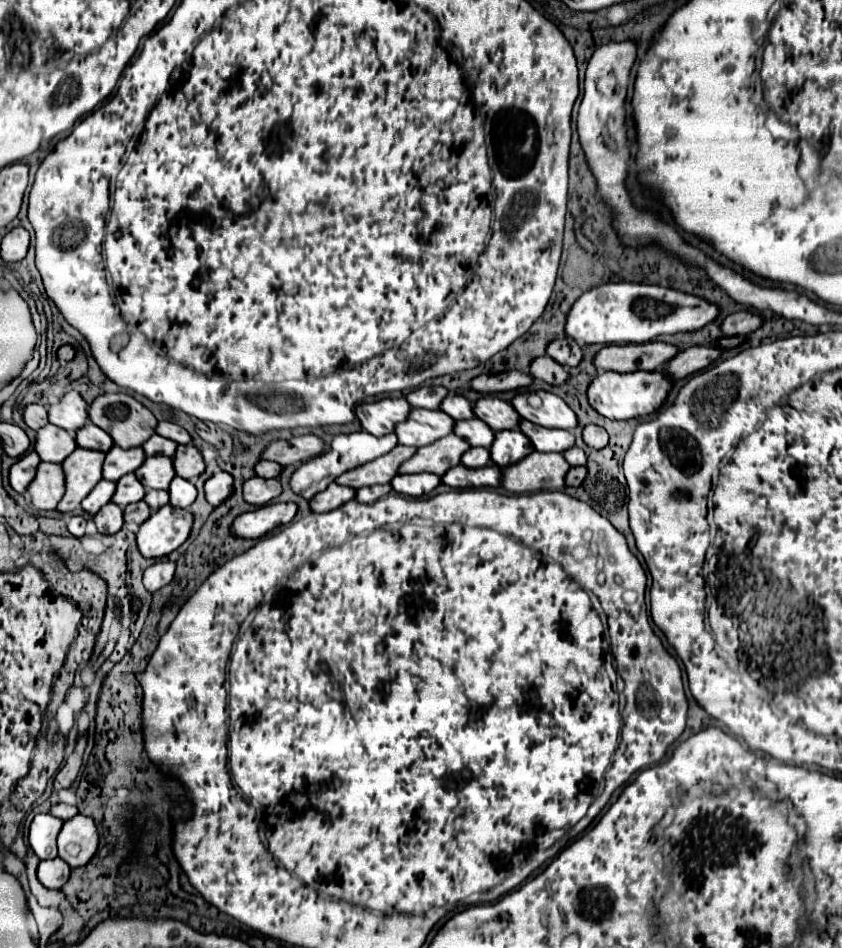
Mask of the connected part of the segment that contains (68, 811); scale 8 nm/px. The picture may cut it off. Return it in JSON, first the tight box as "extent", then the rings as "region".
{"extent":[50,803,78,821],"region":[[[56,803],[56,805],[52,805],[52,807],[50,807],[50,815],[58,817],[58,819],[62,819],[62,821],[66,821],[66,819],[74,817],[76,813],[78,813],[78,809],[76,809],[74,805],[64,805],[64,803]]]}

